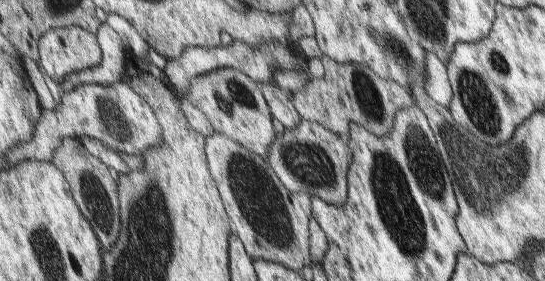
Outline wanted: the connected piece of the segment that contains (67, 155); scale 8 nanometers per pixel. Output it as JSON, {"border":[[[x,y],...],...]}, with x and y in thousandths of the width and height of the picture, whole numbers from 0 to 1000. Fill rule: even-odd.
{"border":[[[119,491],[114,520],[99,559],[105,594],[116,609],[127,637],[134,687],[163,786],[178,801],[178,836],[185,843],[185,865],[193,886],[204,886],[211,858],[222,836],[222,722],[218,722],[218,658],[207,623],[204,594],[187,566],[171,552],[147,495]]]}

